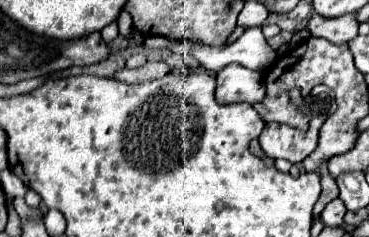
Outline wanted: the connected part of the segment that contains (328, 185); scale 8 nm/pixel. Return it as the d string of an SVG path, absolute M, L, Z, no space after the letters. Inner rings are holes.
M322 178L320 182L322 182L322 194L320 194L320 198L318 198L316 206L314 206L314 216L316 216L316 218L320 216L320 212L324 210L324 206L326 206L328 202L332 202L334 198L338 198L338 186L336 186L334 180Z

